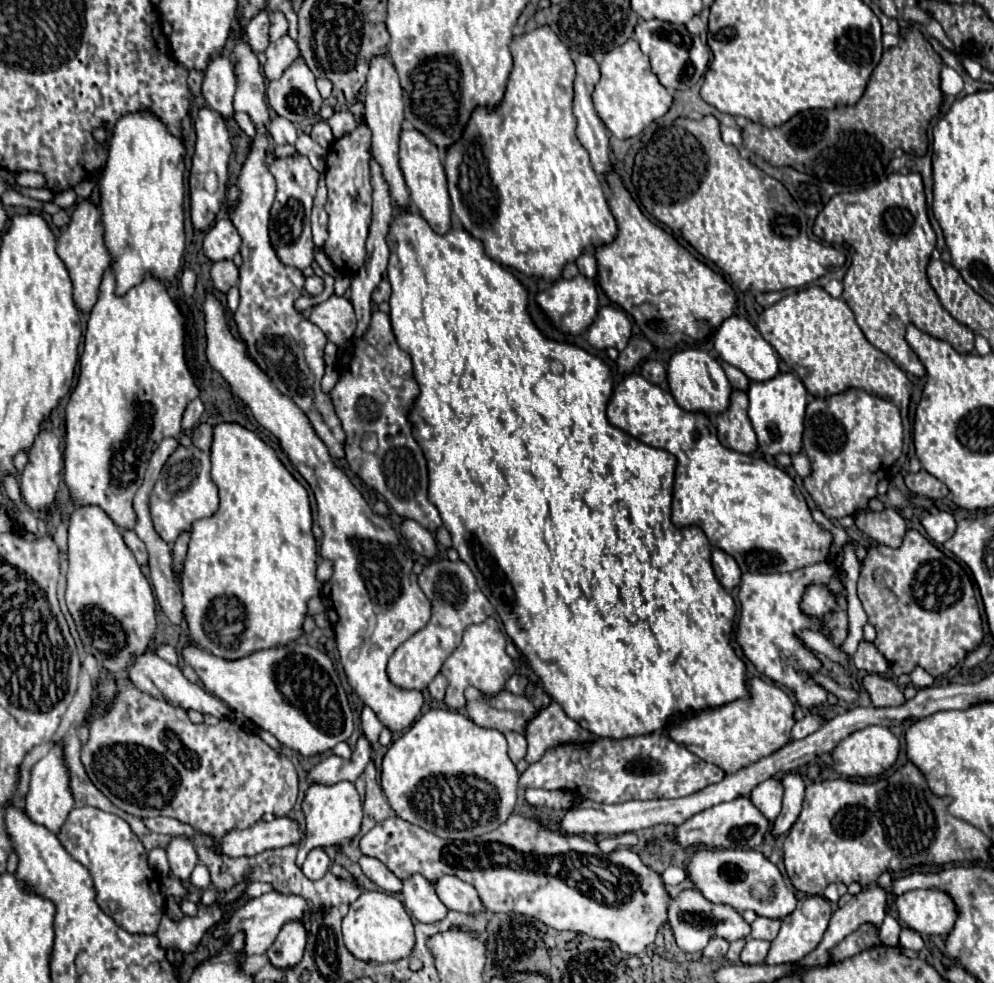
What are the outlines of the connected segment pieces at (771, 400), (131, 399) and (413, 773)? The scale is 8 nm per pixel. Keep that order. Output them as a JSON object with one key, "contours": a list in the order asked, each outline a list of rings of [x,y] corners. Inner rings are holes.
{"contours":[[[[778,374],[768,382],[750,382],[748,416],[758,436],[760,450],[768,456],[800,454],[806,412],[806,388],[794,374]]],[[[112,268],[106,270],[104,274],[104,280],[102,280],[102,286],[100,286],[100,298],[96,302],[96,306],[92,308],[90,312],[90,318],[88,318],[88,328],[86,328],[86,342],[84,342],[84,354],[80,356],[80,376],[78,376],[78,382],[76,382],[76,388],[70,396],[70,402],[66,406],[66,448],[64,448],[64,482],[70,490],[70,502],[74,506],[100,506],[110,518],[112,522],[120,528],[120,530],[134,530],[136,526],[136,512],[132,508],[132,500],[134,500],[134,494],[136,490],[140,488],[142,480],[144,480],[144,472],[146,472],[146,466],[148,466],[148,460],[152,456],[152,450],[154,450],[154,444],[160,444],[164,438],[168,436],[180,436],[182,430],[180,430],[180,420],[182,420],[182,414],[186,410],[186,406],[198,398],[200,390],[198,386],[194,384],[194,378],[186,366],[186,358],[184,358],[184,319],[178,306],[170,300],[168,292],[164,290],[164,286],[154,280],[152,276],[148,276],[140,286],[134,286],[128,290],[126,296],[118,298],[114,294],[114,274],[112,274]]],[[[428,710],[386,752],[382,760],[382,790],[394,812],[444,840],[472,840],[496,830],[514,812],[518,770],[506,754],[506,738],[498,730],[476,726],[470,718],[450,710]]]]}

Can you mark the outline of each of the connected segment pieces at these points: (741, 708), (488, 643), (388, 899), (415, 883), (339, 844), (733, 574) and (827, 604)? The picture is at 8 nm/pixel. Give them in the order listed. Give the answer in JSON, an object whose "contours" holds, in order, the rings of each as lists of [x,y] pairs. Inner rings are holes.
{"contours":[[[[750,678],[748,684],[752,692],[750,700],[736,700],[714,710],[702,710],[694,714],[694,718],[678,718],[664,730],[664,734],[686,746],[698,758],[716,764],[726,774],[738,772],[740,768],[784,748],[784,744],[792,742],[790,732],[796,722],[796,702],[780,686],[762,678]]],[[[490,616],[484,622],[472,624],[472,626],[466,628],[462,644],[442,664],[442,674],[448,680],[448,690],[446,690],[446,698],[444,698],[448,708],[452,708],[452,710],[464,710],[466,708],[464,690],[468,686],[478,688],[488,698],[502,692],[504,684],[508,682],[508,676],[516,674],[516,664],[506,654],[504,648],[506,648],[506,638],[500,630],[496,618]]],[[[376,890],[362,892],[360,898],[350,904],[350,912],[342,920],[342,934],[344,934],[344,944],[352,952],[352,956],[356,956],[358,960],[368,960],[378,964],[396,962],[402,960],[404,956],[410,956],[416,942],[414,924],[402,902],[392,894]]],[[[414,874],[412,878],[404,880],[402,896],[404,896],[404,906],[412,912],[412,916],[416,916],[424,924],[440,922],[448,914],[448,908],[436,896],[432,882],[428,882],[420,874]]],[[[338,782],[334,786],[322,786],[322,784],[308,786],[302,810],[306,816],[306,842],[299,847],[296,857],[296,864],[300,868],[312,848],[334,846],[342,850],[346,844],[352,842],[354,836],[358,836],[362,828],[362,800],[352,782]]],[[[718,548],[712,550],[712,566],[714,566],[714,574],[716,574],[718,582],[726,590],[732,590],[740,584],[742,572],[740,572],[736,560],[732,560],[732,556],[728,556],[724,550],[718,550]]],[[[808,584],[802,602],[800,602],[800,610],[812,618],[816,618],[822,624],[822,634],[826,638],[832,638],[830,628],[826,626],[826,614],[832,614],[836,610],[840,610],[838,606],[838,592],[832,592],[828,586],[824,584]]]]}

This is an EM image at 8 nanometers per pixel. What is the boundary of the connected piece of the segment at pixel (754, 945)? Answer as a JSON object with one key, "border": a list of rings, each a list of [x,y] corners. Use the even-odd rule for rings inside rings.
{"border":[[[748,938],[746,946],[744,946],[742,954],[740,954],[740,962],[742,964],[762,964],[766,954],[768,954],[768,948],[770,948],[770,942]]]}

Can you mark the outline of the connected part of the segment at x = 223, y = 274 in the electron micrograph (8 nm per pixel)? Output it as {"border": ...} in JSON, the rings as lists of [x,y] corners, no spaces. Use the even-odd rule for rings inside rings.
{"border":[[[232,260],[216,262],[212,266],[210,274],[212,274],[212,282],[214,282],[216,292],[220,292],[220,294],[228,294],[228,290],[238,284],[238,268],[234,266]]]}

